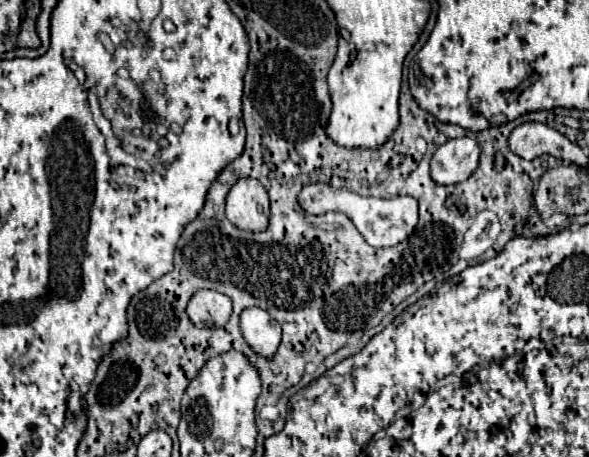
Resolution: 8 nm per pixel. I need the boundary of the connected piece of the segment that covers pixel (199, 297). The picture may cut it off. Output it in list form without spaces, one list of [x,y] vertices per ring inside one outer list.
[[[199,289],[189,299],[187,315],[199,327],[223,327],[231,317],[231,299],[219,291]]]

